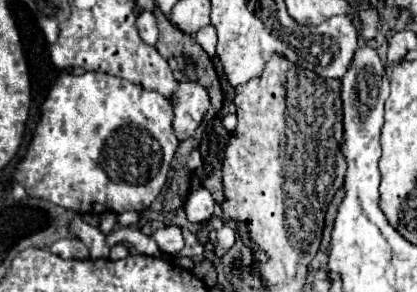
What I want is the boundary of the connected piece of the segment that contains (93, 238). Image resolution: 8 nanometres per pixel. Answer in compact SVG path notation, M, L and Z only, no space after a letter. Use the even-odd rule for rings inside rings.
M76 216L70 224L70 230L74 236L82 238L82 242L90 250L90 258L108 258L108 244L106 244L106 234L100 232L100 228L94 228L82 220L82 216Z

